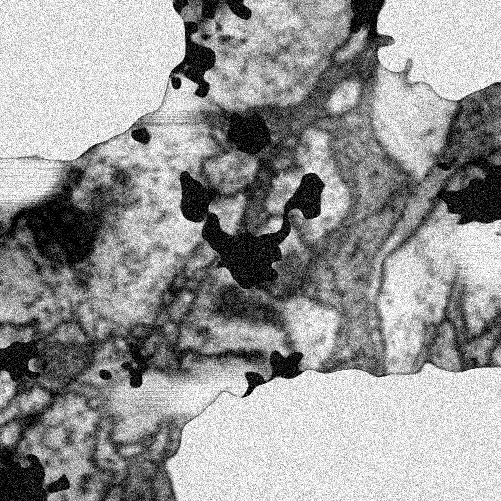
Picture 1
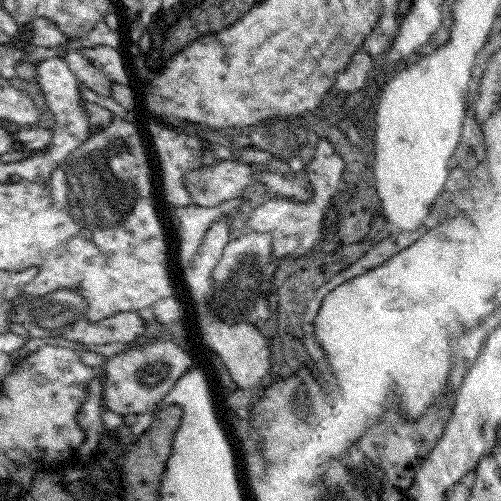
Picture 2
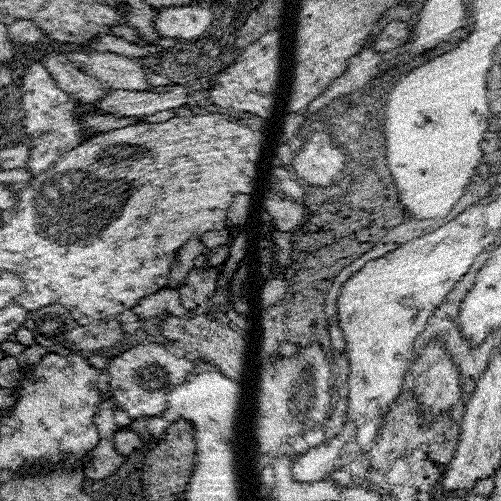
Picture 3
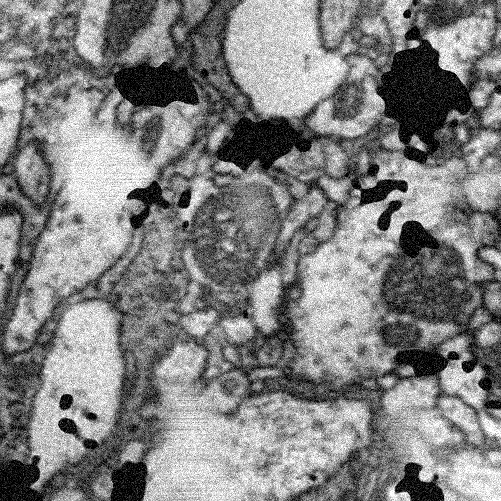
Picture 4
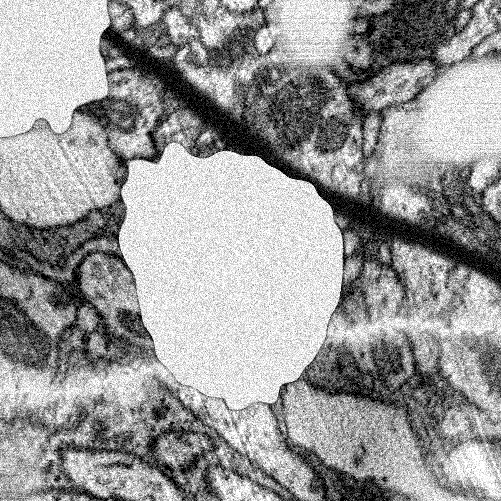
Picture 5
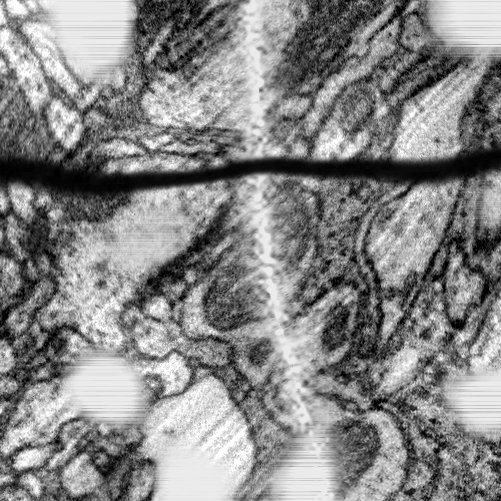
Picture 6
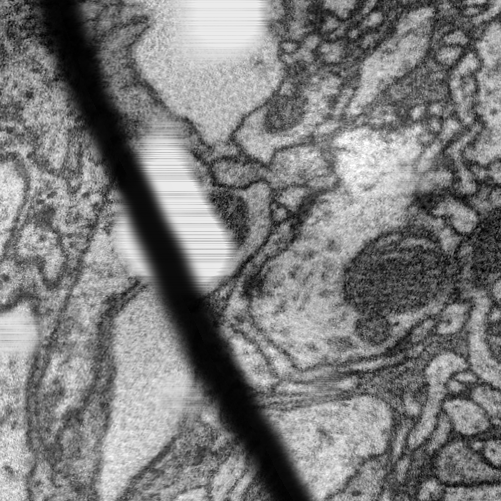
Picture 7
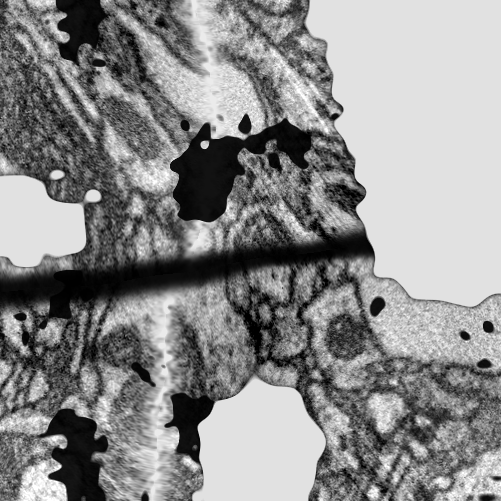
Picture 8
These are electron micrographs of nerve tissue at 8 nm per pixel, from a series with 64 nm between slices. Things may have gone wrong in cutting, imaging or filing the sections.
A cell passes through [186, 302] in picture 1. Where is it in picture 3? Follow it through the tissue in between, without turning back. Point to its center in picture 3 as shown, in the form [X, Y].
[216, 257]

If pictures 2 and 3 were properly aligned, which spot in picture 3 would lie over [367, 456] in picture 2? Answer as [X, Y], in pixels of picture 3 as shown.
[358, 484]

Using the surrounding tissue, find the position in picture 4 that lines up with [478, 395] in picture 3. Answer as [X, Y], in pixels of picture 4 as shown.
[5, 147]

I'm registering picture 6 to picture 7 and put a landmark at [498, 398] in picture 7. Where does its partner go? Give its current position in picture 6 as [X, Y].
[38, 51]

